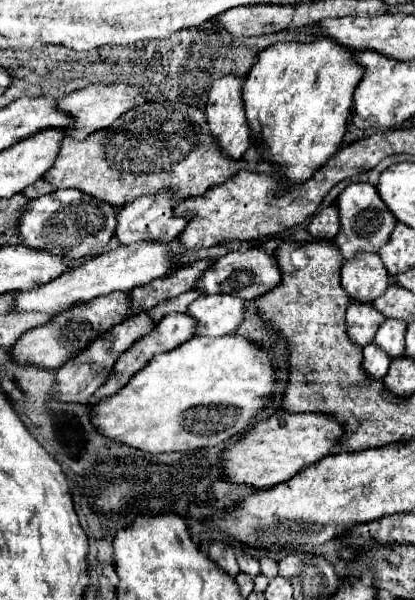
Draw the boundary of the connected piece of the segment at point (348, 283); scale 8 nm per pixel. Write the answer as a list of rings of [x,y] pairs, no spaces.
[[[357,252],[341,266],[341,284],[359,302],[373,302],[389,286],[389,274],[373,252]]]

